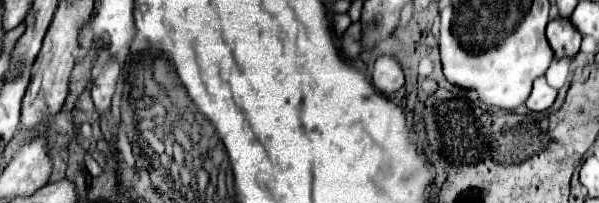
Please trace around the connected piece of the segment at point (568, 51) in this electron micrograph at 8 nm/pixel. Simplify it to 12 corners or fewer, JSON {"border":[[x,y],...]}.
{"border":[[568,18],[546,26],[556,58],[574,56],[582,36]]}

